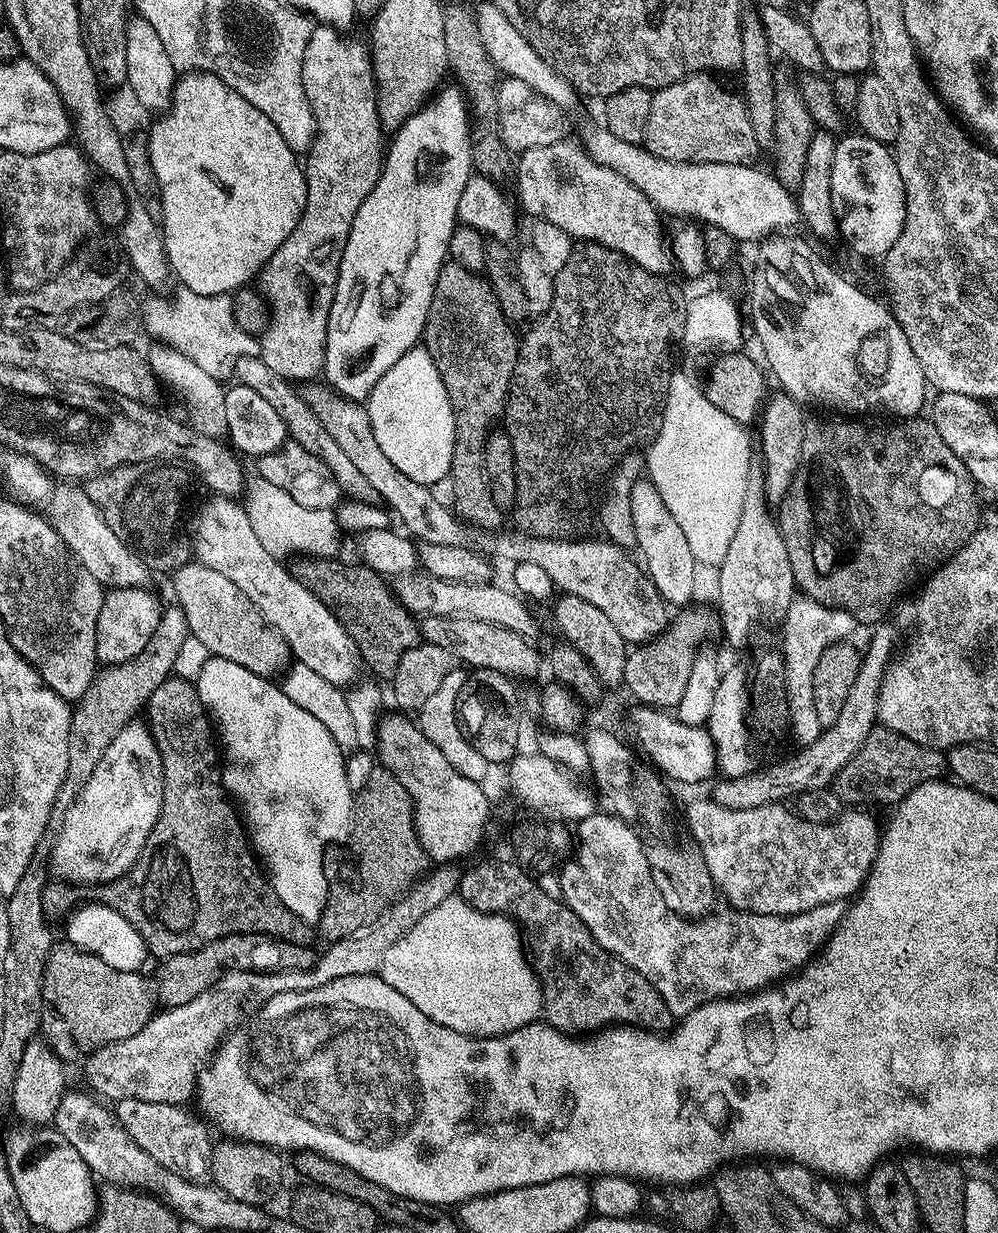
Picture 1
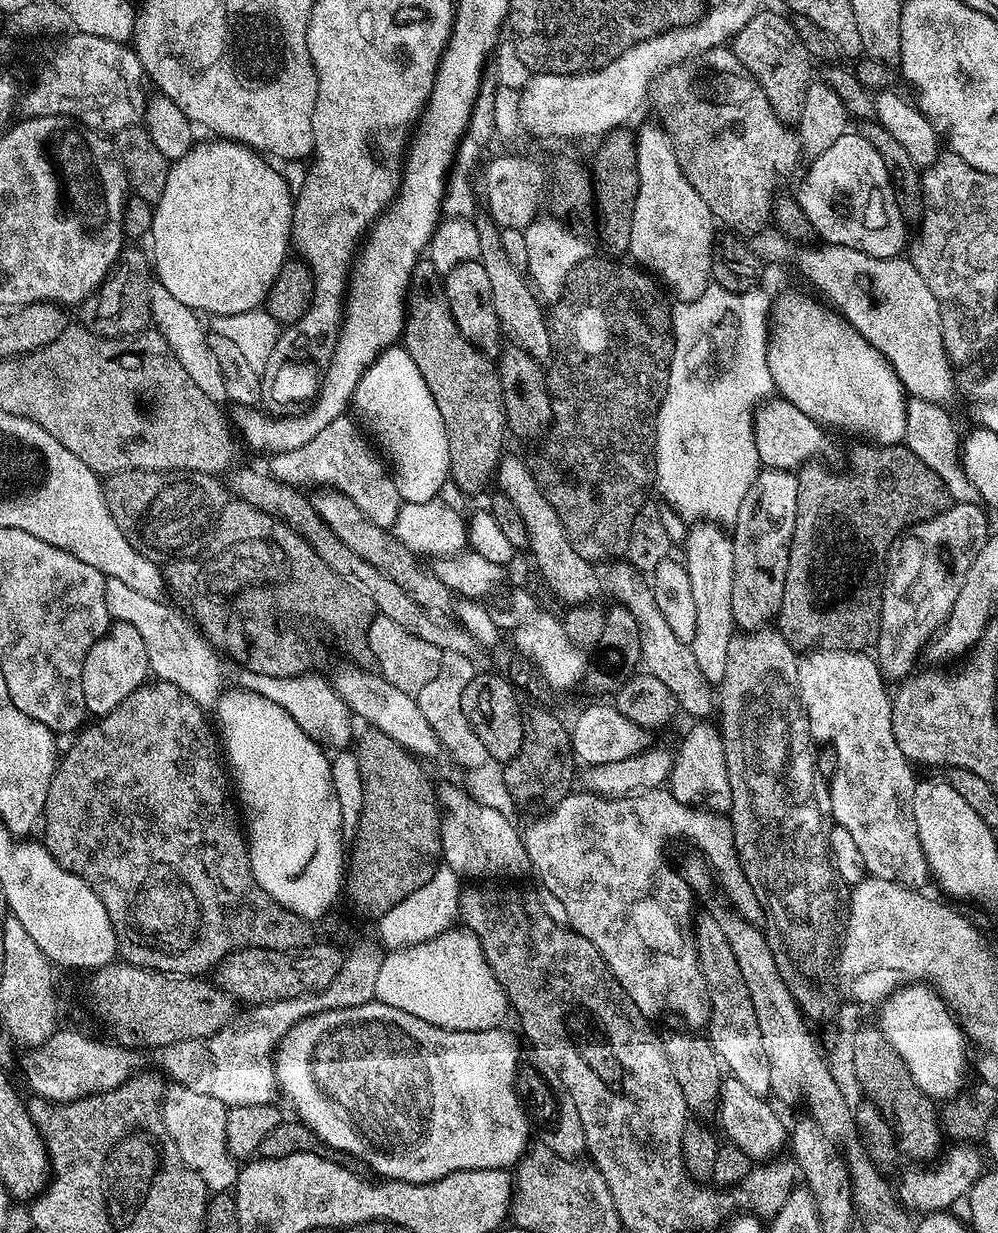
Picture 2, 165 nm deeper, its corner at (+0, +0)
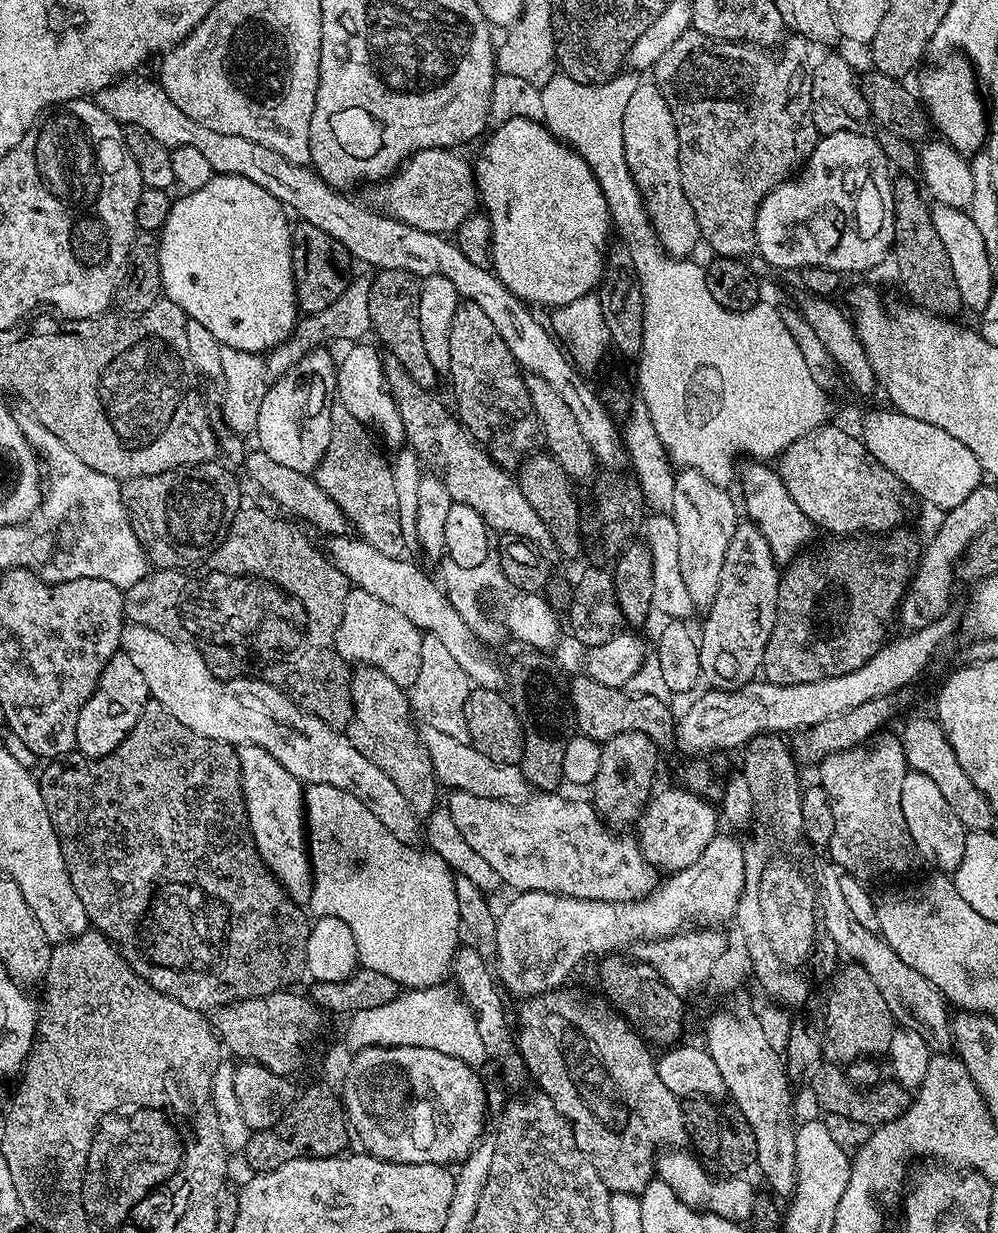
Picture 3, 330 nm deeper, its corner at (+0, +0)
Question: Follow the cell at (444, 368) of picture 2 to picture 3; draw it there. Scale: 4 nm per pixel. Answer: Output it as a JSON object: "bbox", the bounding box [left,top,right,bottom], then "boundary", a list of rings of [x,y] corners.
{"bbox":[366,268,438,390],"boundary":[[[381,268],[375,275],[372,285],[366,289],[370,302],[372,332],[380,335],[381,342],[388,347],[387,355],[398,358],[398,362],[402,362],[406,374],[410,374],[410,378],[414,378],[414,382],[418,382],[418,386],[429,390],[435,389],[438,373],[430,364],[430,357],[426,354],[426,345],[422,342],[422,330],[418,326],[418,298],[420,297],[421,281],[402,270]]]}

